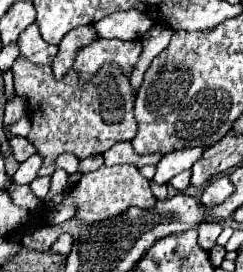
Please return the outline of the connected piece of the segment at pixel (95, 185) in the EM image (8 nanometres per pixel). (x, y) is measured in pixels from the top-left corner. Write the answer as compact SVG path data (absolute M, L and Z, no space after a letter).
M114 165L114 167L102 167L102 169L94 171L94 173L82 175L82 179L72 187L68 197L64 197L58 207L62 207L62 205L74 205L76 207L76 219L80 219L84 223L98 223L98 221L104 221L104 219L110 219L110 217L118 217L124 211L128 211L130 207L154 209L156 197L152 195L148 181L138 173L138 169L134 165Z

